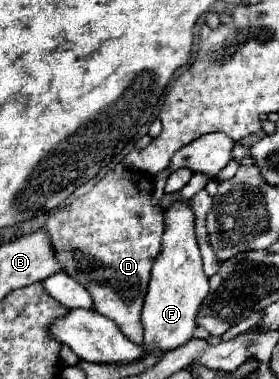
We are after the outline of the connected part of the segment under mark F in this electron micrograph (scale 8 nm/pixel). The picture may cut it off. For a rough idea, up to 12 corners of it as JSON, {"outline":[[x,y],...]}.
{"outline":[[189,202],[163,210],[145,352],[185,344],[209,278]]}

